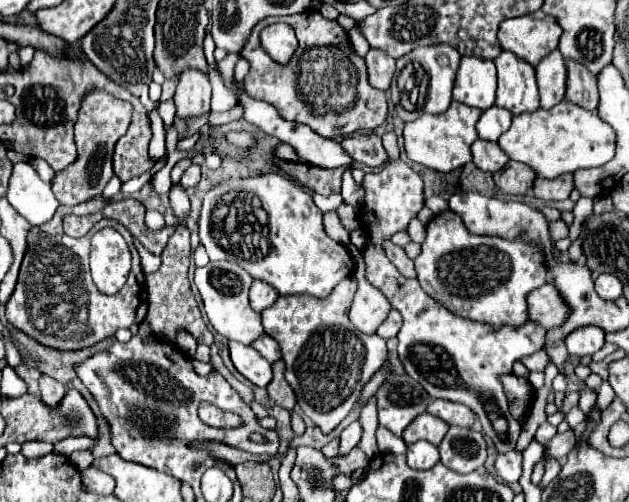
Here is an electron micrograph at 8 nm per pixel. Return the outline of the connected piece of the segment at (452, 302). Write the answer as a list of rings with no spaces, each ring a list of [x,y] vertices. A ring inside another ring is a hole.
[[[442,211],[426,227],[422,253],[416,257],[416,273],[422,289],[450,313],[480,321],[492,329],[520,327],[528,321],[526,297],[546,283],[544,253],[530,243],[504,237],[472,235],[454,211]]]

